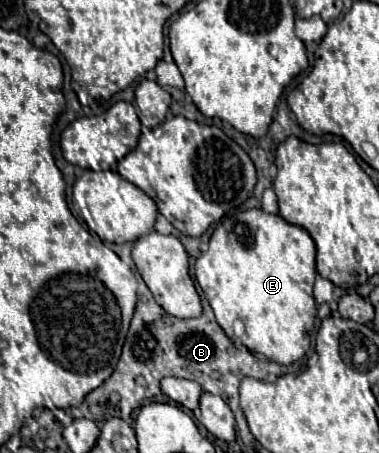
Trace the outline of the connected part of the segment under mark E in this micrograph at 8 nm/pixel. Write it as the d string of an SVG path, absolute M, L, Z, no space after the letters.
M261 208L225 216L209 240L209 250L203 252L195 262L195 278L223 332L235 340L233 324L239 318L245 326L245 336L237 338L237 342L249 352L263 354L271 362L283 366L301 360L311 346L309 332L313 330L317 316L317 304L313 298L316 276L316 246L313 238L303 228L285 222L281 216L265 214Z

